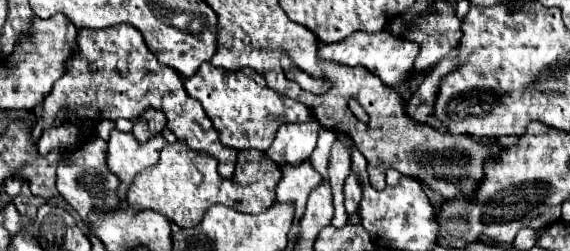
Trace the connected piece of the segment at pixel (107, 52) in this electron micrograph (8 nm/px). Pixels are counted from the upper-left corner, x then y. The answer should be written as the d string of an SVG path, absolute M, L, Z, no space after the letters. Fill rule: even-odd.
M116 25L104 31L88 31L80 29L76 37L78 49L74 55L64 63L64 75L54 83L50 95L44 99L44 113L42 125L54 125L56 115L60 109L70 107L80 121L92 119L110 119L116 121L120 117L136 121L144 111L158 109L164 111L170 131L184 139L194 151L204 151L214 155L220 161L220 175L232 177L236 167L238 151L224 147L212 127L212 121L192 99L182 85L182 79L170 67L160 67L152 51L148 51L140 31L132 25Z

